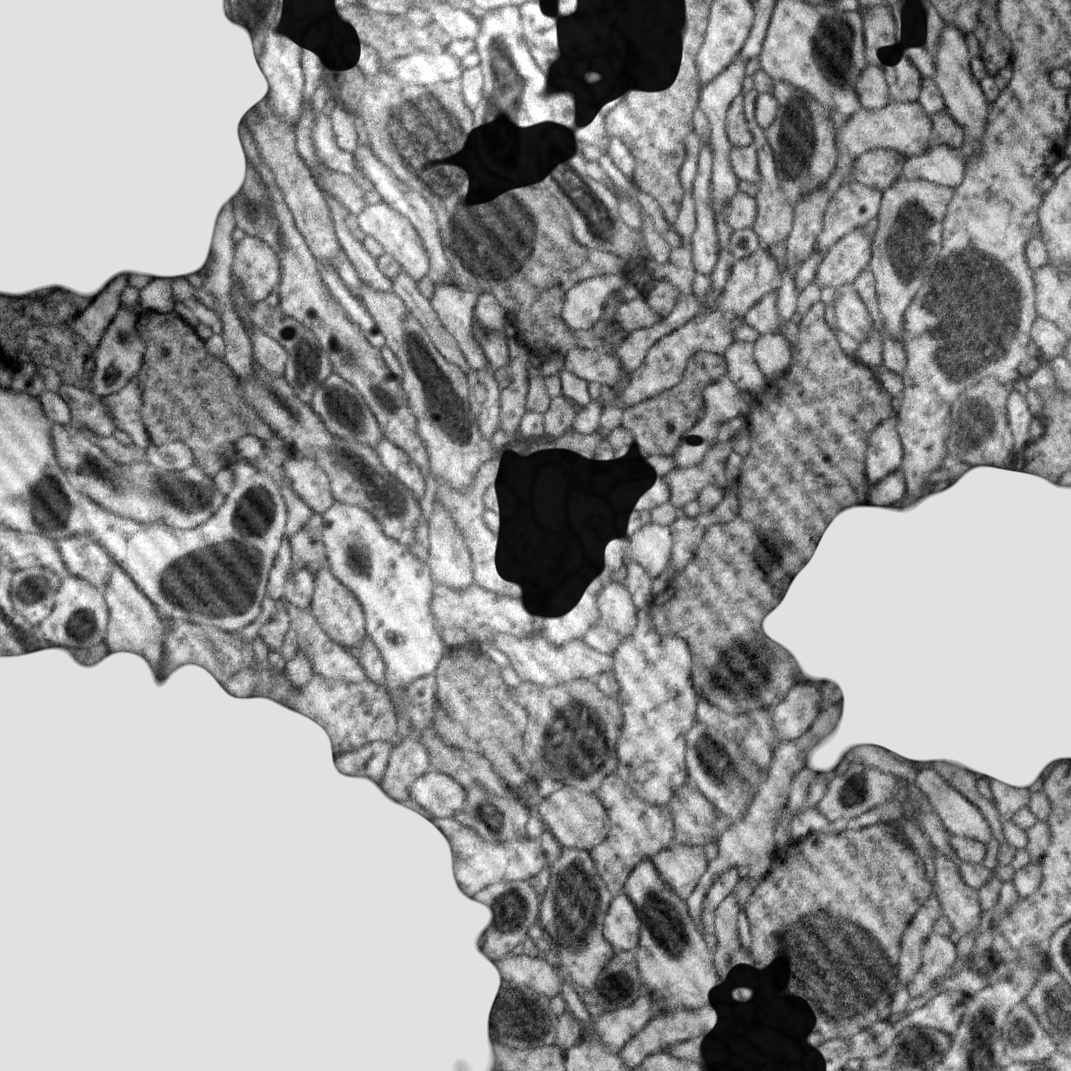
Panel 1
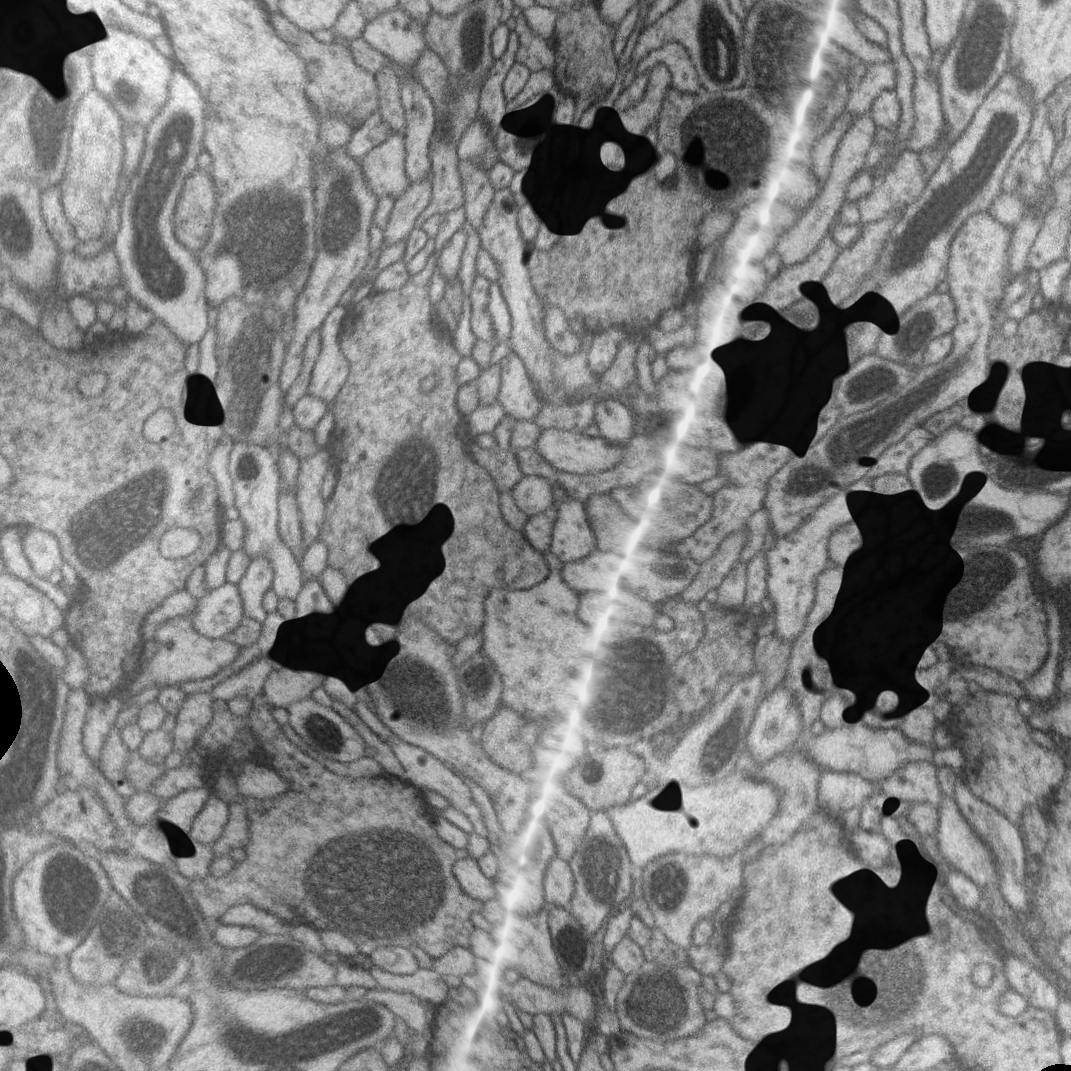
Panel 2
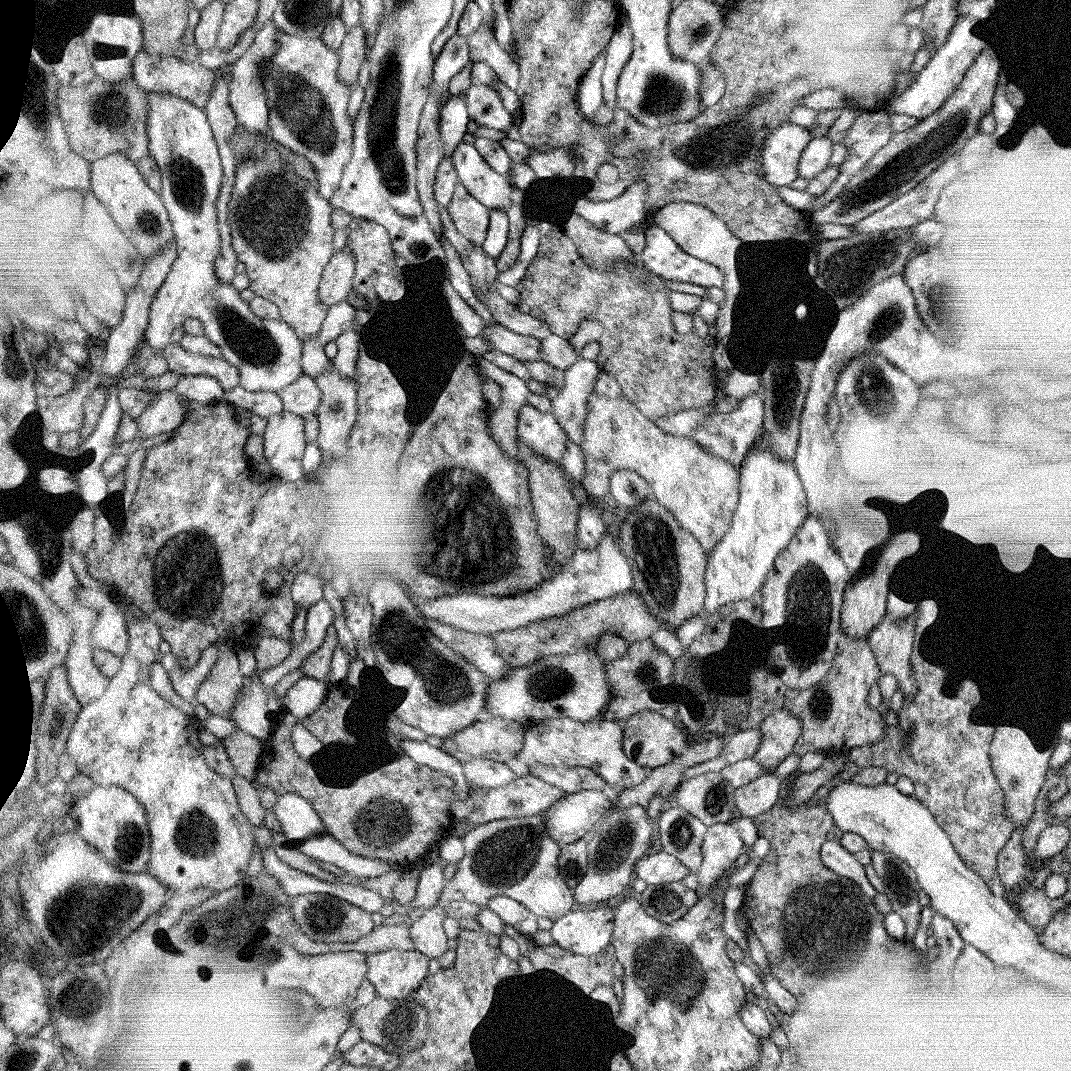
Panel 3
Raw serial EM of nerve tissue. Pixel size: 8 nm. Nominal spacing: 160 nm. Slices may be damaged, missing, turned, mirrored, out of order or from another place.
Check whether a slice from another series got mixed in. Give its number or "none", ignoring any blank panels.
none

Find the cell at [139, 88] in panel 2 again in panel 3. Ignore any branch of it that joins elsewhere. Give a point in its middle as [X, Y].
[267, 356]

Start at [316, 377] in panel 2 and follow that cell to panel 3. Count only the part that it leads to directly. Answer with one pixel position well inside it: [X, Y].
[348, 342]

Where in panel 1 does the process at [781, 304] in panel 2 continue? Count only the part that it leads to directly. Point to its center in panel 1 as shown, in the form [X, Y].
[366, 268]

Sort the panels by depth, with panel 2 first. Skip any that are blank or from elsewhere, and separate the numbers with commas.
2, 1, 3

